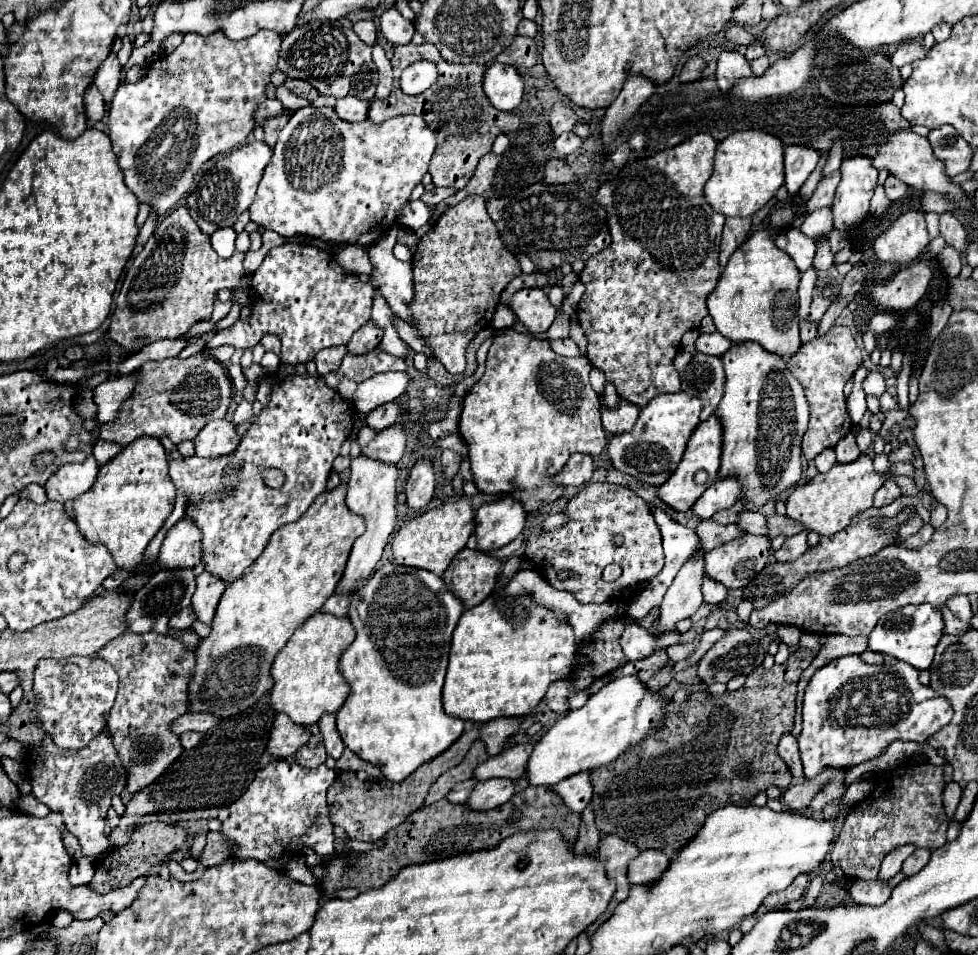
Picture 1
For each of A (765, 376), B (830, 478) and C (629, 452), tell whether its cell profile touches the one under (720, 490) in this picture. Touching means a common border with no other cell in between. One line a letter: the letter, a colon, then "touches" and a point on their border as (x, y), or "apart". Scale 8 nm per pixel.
A: touches (737, 480)
B: apart
C: apart

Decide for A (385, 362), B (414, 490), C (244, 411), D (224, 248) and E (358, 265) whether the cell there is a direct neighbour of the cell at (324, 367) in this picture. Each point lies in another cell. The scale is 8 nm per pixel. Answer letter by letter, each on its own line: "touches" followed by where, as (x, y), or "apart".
A: touches (339, 367)
B: apart
C: apart
D: apart
E: apart

